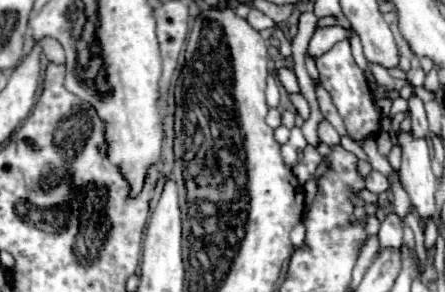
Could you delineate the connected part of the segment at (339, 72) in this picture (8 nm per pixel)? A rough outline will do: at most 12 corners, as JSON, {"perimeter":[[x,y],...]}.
{"perimeter":[[349,40],[315,58],[353,140],[377,136],[381,116]]}

